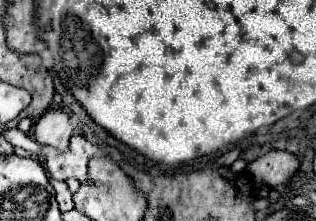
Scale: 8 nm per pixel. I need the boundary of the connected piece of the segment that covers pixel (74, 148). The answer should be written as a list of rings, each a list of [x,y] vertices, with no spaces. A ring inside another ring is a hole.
[[[76,131],[72,135],[66,151],[54,147],[44,147],[42,151],[48,155],[46,169],[54,179],[66,181],[68,177],[76,177],[80,183],[88,179],[86,165],[90,155],[94,155],[94,145],[84,137],[84,131]]]

